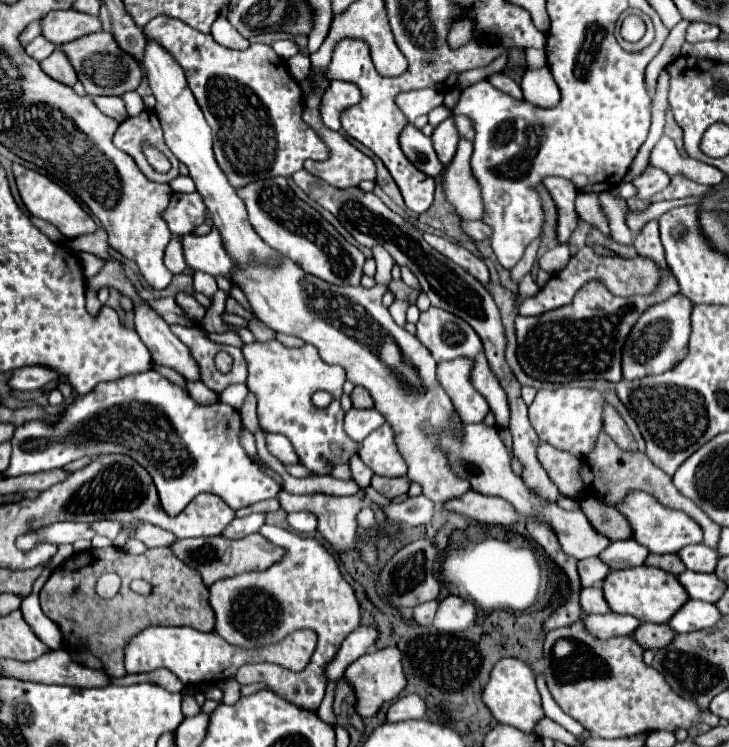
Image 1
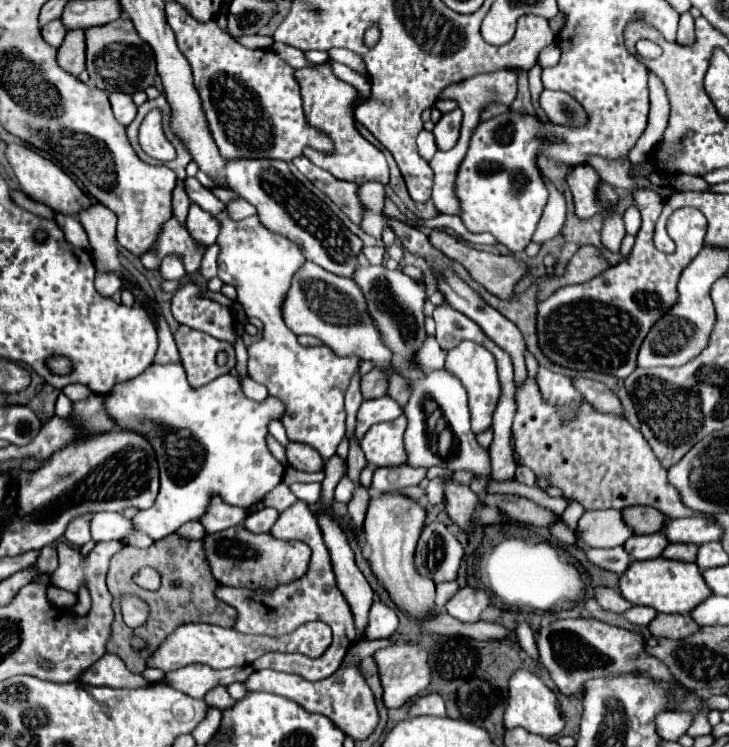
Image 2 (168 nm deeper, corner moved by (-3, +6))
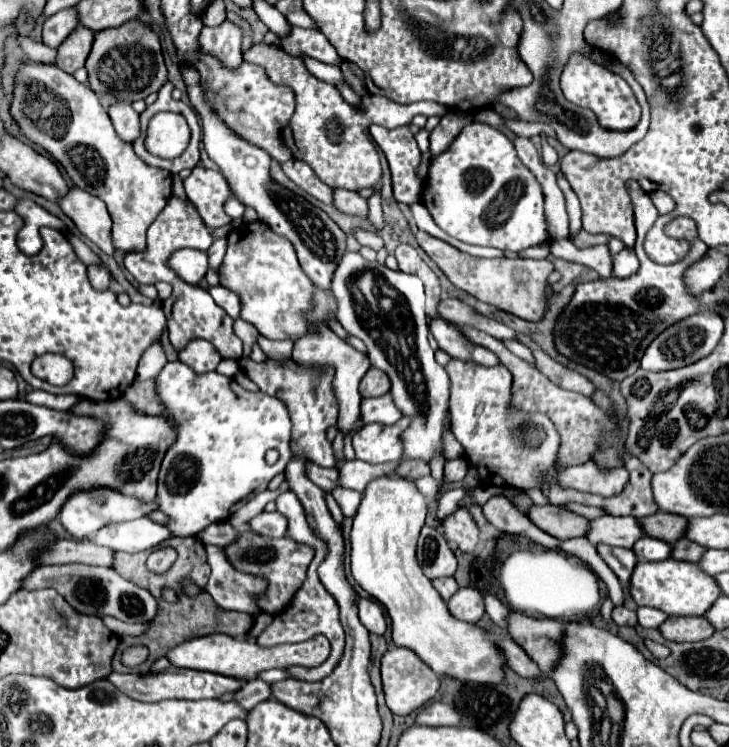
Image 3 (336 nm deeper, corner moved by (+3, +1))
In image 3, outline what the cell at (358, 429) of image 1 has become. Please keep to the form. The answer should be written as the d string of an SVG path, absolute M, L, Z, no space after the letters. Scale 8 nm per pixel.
M382 395L374 399L362 399L360 413L364 417L364 423L382 423L382 425L394 425L402 415L398 407L392 401L392 395Z

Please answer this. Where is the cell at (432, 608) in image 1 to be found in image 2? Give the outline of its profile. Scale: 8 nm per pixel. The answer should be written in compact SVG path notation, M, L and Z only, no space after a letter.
M442 582L436 586L436 596L434 596L434 602L436 602L436 610L444 610L444 604L456 594L460 586L456 582Z

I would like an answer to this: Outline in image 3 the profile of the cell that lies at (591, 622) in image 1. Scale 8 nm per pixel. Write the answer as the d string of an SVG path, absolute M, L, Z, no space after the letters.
M638 607L638 623L642 627L660 627L662 621L666 621L668 615L660 609L652 609L652 607Z

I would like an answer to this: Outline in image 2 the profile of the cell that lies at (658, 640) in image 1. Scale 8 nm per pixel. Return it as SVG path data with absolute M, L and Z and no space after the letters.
M658 614L650 624L648 630L654 638L668 638L668 640L682 640L688 634L694 634L700 626L688 614Z

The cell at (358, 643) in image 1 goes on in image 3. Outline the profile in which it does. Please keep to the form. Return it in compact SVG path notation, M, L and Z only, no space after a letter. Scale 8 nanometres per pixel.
M360 599L358 601L358 615L360 615L362 625L370 633L382 635L386 631L386 617L384 617L384 609L380 607L380 603L376 603L372 599Z

